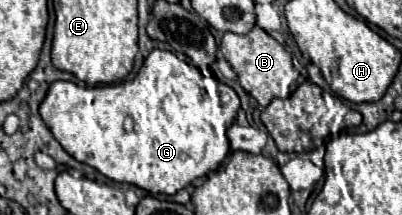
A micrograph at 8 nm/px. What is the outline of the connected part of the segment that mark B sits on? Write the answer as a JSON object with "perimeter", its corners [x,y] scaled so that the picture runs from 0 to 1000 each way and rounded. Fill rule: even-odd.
{"perimeter":[[[632,126],[622,153],[612,163],[587,163],[587,153],[557,153],[552,200],[547,200],[547,237],[557,247],[562,284],[577,302],[577,321],[592,349],[592,386],[652,488],[662,498],[677,460],[711,460],[711,423],[716,442],[741,405],[736,367],[741,367],[741,330],[726,302],[721,256],[711,247],[711,228],[682,181],[672,172],[652,126]]]}

